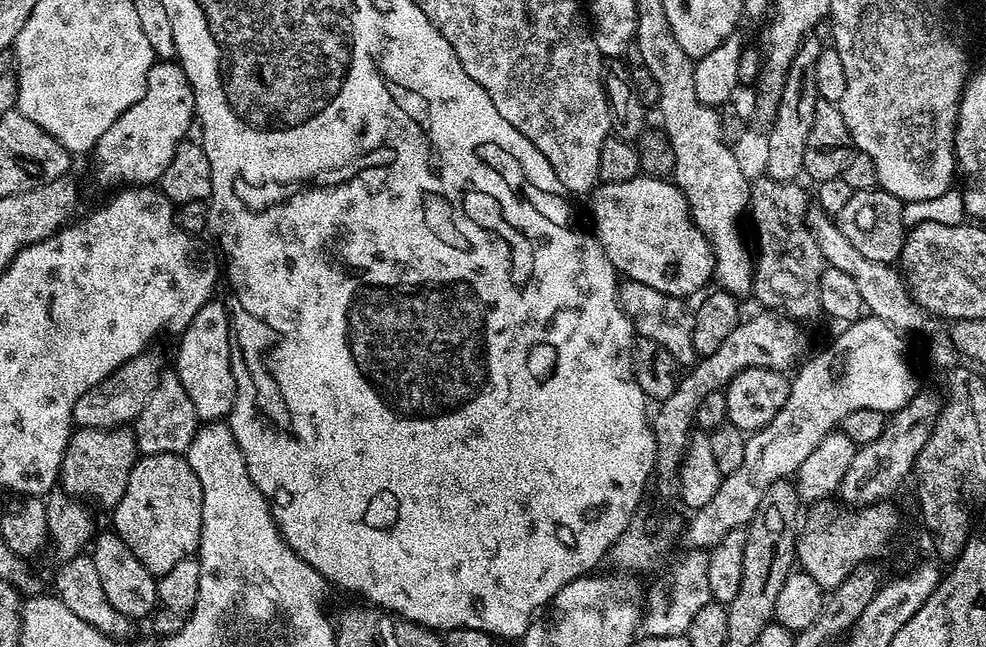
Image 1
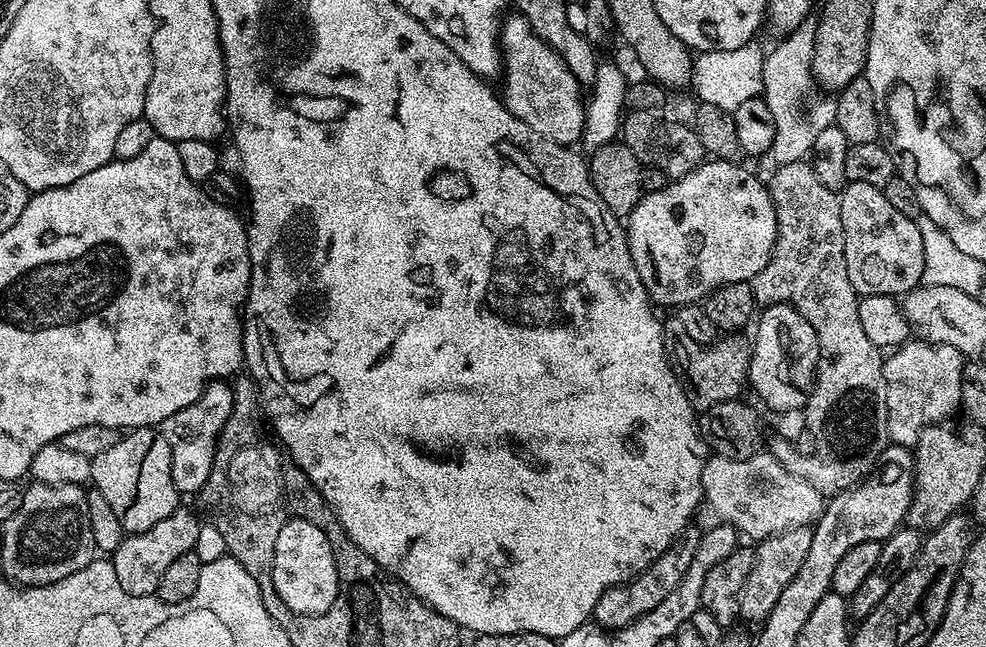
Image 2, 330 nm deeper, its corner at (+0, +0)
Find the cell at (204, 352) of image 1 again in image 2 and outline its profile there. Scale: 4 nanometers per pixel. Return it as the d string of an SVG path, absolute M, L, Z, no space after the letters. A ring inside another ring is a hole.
M212 380L204 387L199 398L190 402L190 406L186 406L186 410L178 410L178 414L164 421L162 431L170 442L170 466L177 492L199 493L206 478L210 478L216 443L222 426L226 426L226 418L230 418L230 410L233 406L232 384L224 380Z

